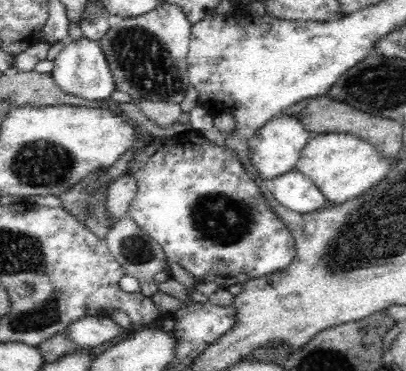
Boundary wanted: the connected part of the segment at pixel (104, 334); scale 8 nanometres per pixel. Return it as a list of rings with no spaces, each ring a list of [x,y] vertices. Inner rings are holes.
[[[107,316],[84,317],[72,323],[70,327],[66,327],[65,331],[81,348],[96,349],[100,345],[112,343],[124,337],[124,329]]]

